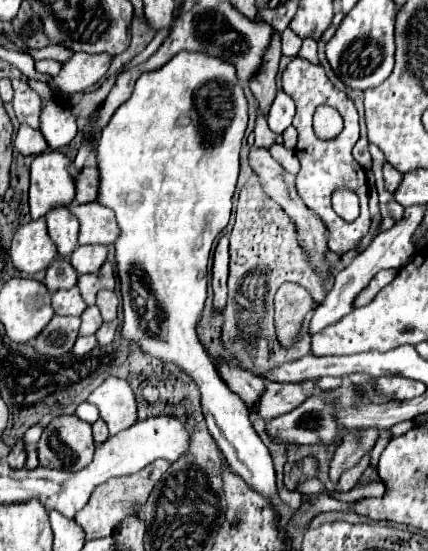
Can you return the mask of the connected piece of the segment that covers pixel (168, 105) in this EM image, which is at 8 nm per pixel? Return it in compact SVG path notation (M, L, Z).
M178 52L162 70L142 74L130 100L126 100L100 130L96 140L100 172L98 202L114 210L120 228L114 248L124 304L122 338L138 344L146 356L176 364L196 382L208 430L222 456L276 512L280 500L272 456L250 422L248 406L236 392L230 392L230 388L222 384L214 360L198 338L198 322L208 296L208 256L214 238L226 228L230 218L232 194L238 178L238 154L246 124L248 104L234 66L202 52Z

